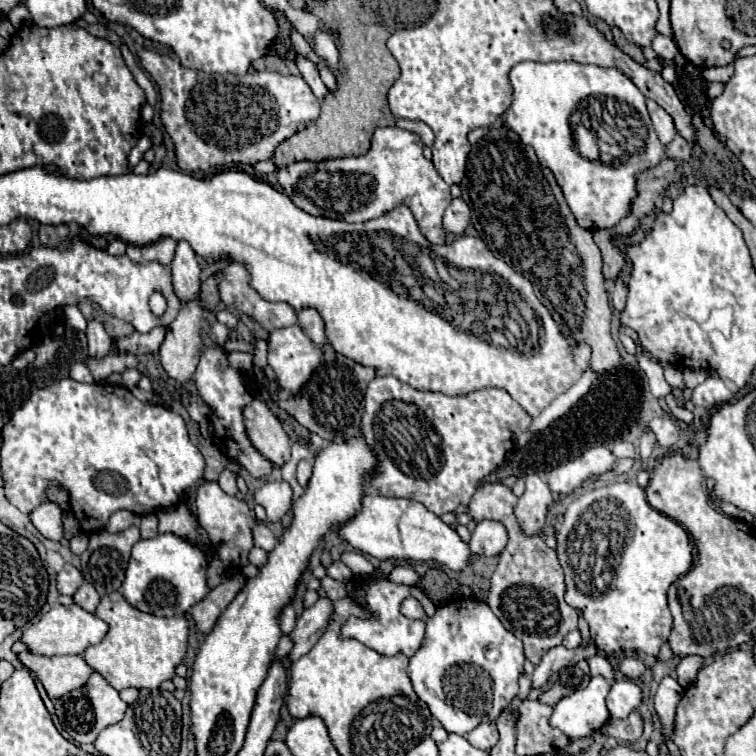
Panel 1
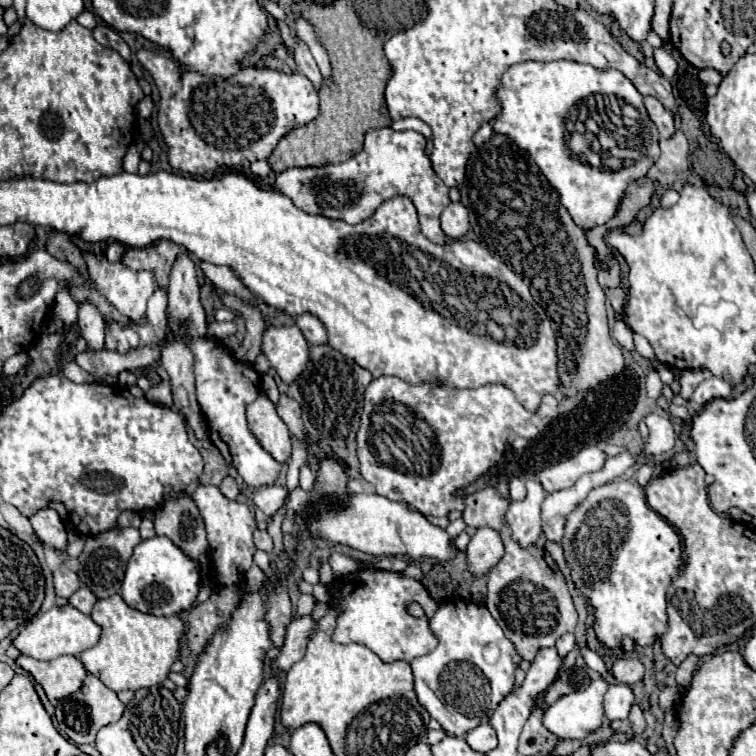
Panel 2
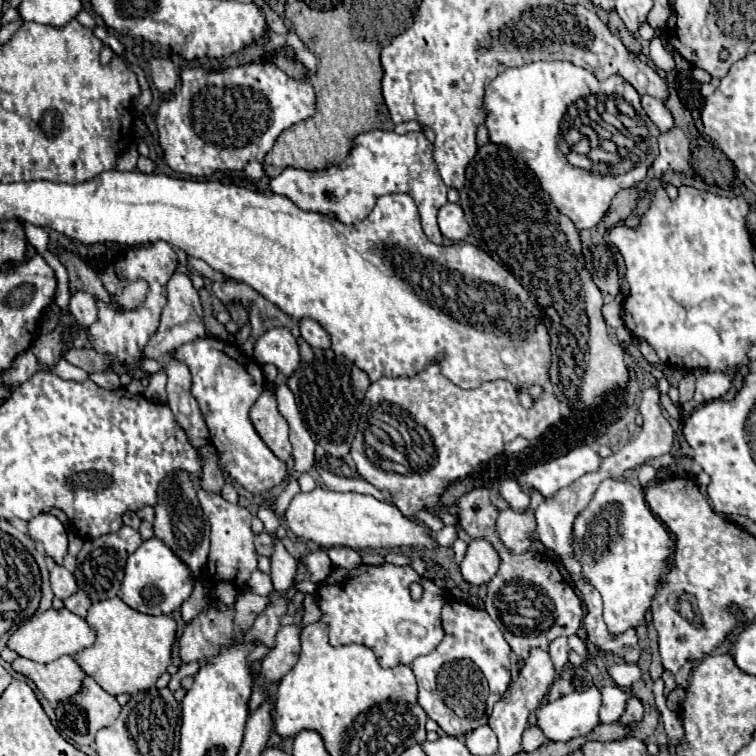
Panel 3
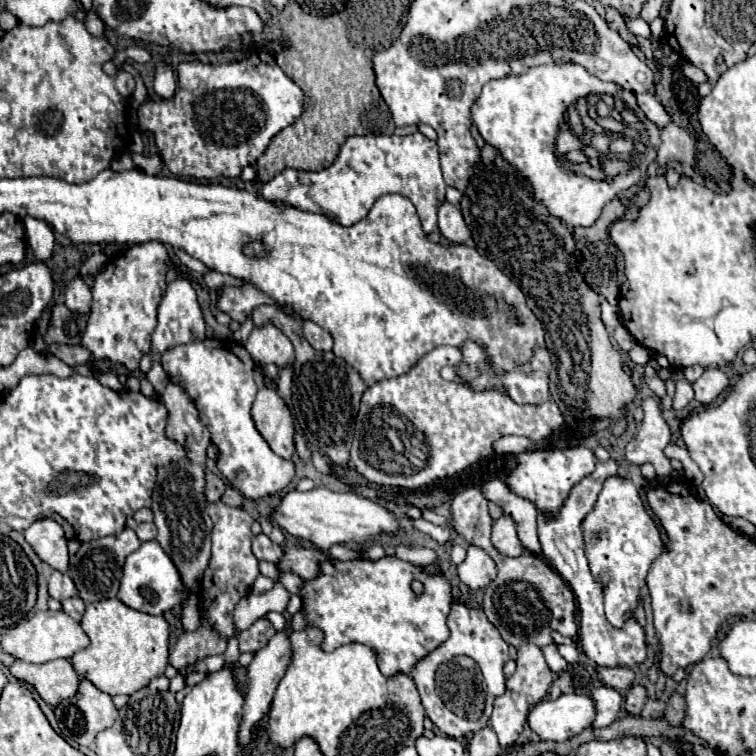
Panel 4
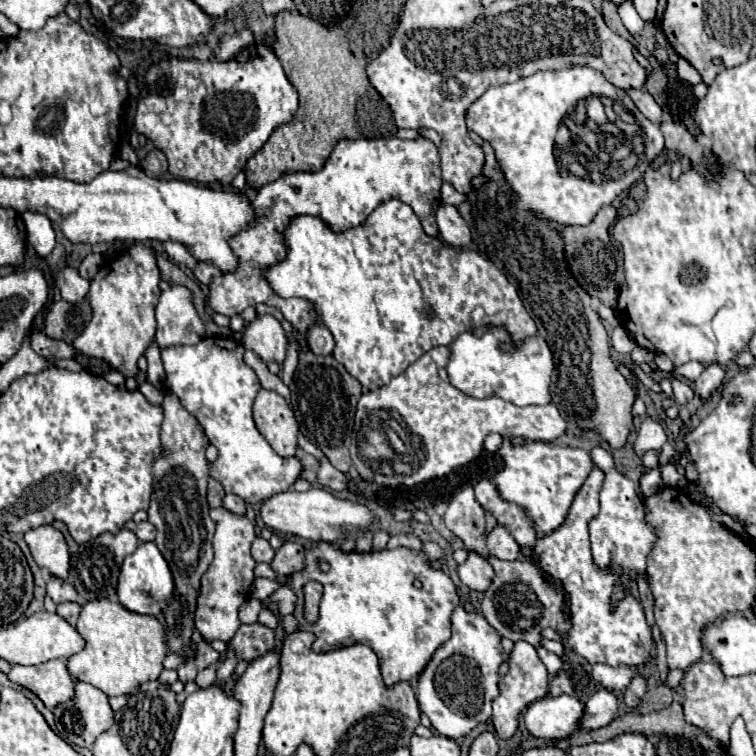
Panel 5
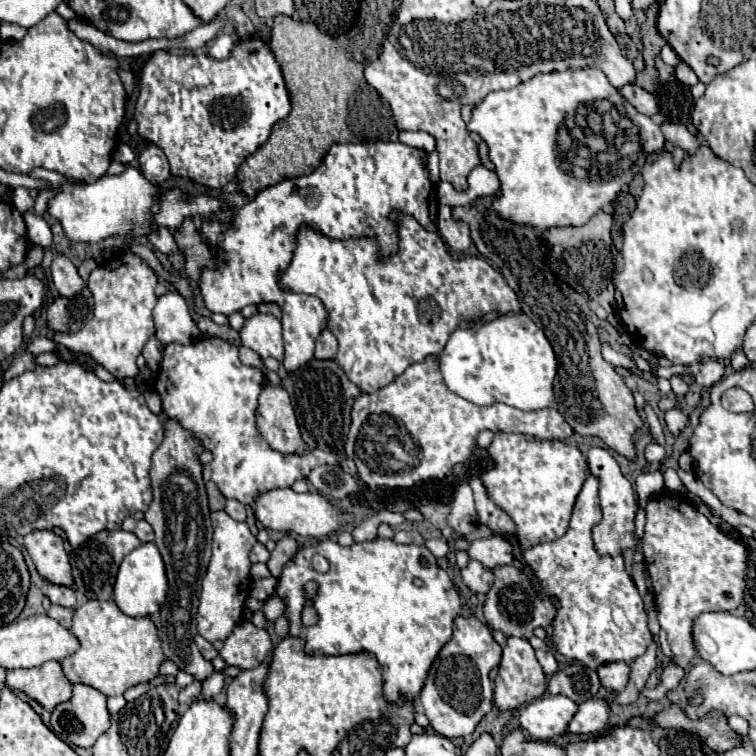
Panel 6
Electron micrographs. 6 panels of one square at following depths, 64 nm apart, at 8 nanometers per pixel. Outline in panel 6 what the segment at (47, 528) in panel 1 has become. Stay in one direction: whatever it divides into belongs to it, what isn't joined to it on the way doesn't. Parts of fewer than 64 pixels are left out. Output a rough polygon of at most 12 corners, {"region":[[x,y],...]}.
{"region":[[52,530],[24,536],[38,572],[74,586],[64,542]]}

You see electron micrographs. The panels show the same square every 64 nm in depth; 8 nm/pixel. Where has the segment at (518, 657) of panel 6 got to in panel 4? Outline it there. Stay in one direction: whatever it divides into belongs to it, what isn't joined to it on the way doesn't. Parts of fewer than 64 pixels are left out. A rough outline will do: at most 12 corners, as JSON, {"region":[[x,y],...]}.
{"region":[[534,644],[520,646],[516,674],[490,718],[504,750],[516,744],[552,670]]}

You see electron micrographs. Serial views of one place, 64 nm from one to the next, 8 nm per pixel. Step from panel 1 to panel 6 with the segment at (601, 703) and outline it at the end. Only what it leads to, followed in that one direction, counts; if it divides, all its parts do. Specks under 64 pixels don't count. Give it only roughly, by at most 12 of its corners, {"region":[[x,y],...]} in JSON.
{"region":[[542,696],[520,710],[536,740],[566,732],[578,704]]}

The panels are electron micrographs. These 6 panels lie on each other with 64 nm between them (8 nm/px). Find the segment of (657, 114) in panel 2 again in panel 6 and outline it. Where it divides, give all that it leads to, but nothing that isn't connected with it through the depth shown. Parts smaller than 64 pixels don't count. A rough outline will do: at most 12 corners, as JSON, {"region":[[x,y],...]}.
{"region":[[636,84],[620,94],[642,114],[654,116],[658,104],[650,92]]}

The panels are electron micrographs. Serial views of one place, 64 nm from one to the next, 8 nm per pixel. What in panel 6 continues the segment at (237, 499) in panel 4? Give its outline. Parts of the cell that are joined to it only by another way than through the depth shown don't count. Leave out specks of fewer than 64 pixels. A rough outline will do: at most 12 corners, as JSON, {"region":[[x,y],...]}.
{"region":[[226,500],[228,516],[246,520],[246,506],[238,500]]}

